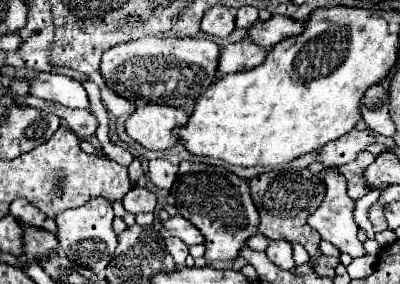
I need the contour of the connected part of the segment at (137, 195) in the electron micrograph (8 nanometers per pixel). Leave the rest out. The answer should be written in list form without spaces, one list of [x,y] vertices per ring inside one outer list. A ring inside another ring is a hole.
[[[135,186],[129,194],[125,194],[123,198],[123,206],[127,212],[131,214],[139,214],[139,212],[153,212],[157,206],[157,198],[153,192],[149,192],[147,188],[139,188]]]

